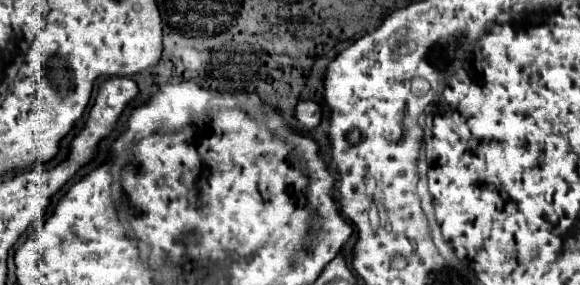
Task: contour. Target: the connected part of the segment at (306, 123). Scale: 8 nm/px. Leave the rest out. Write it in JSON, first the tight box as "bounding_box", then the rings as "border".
{"bounding_box":[294,100,322,130],"border":[[[310,100],[298,102],[298,106],[294,110],[294,118],[302,130],[316,128],[320,124],[320,118],[322,118],[322,108],[320,108],[320,104],[310,102]]]}

